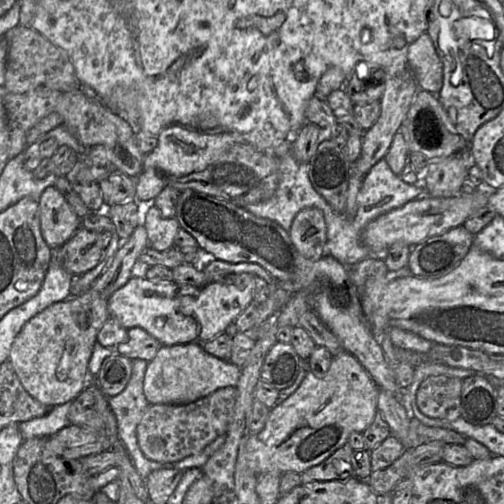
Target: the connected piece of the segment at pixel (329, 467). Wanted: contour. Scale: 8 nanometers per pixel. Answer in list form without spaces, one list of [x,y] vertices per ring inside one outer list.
[[[346,442],[322,463],[301,473],[302,484],[313,481],[345,480],[353,477],[352,456],[354,449]]]

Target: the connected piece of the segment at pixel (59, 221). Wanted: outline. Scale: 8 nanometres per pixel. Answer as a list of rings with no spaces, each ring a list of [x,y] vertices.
[[[55,186],[47,187],[41,194],[38,203],[43,239],[50,248],[58,249],[81,227],[81,219]]]

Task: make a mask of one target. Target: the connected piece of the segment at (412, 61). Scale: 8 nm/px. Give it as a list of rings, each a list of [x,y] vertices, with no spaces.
[[[422,33],[410,44],[407,63],[420,89],[439,93],[443,85],[443,63],[428,33]]]

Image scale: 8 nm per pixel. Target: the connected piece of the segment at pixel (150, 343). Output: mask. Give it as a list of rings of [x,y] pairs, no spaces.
[[[133,327],[127,330],[127,339],[115,347],[117,354],[130,360],[143,359],[150,362],[162,344],[140,327]]]

